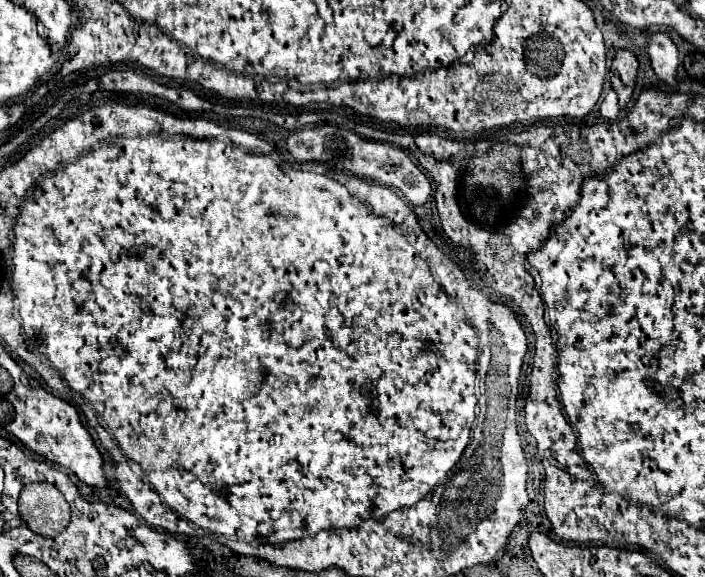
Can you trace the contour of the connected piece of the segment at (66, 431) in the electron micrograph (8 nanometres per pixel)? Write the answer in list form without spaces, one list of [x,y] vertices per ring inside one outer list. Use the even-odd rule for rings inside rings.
[[[16,375],[14,377],[16,383],[14,383],[12,391],[8,395],[4,395],[6,401],[10,401],[16,411],[12,421],[4,423],[8,433],[12,433],[26,447],[30,447],[30,451],[34,455],[40,455],[42,459],[46,459],[50,463],[58,463],[58,465],[70,469],[82,483],[86,483],[98,491],[106,491],[108,479],[104,473],[102,453],[94,445],[94,439],[90,437],[88,429],[82,425],[78,411],[70,403],[62,401],[60,397],[54,397],[52,393],[44,391],[40,385],[36,385],[36,381],[30,381],[30,385],[26,387],[26,383],[22,379],[26,381],[26,377]]]

